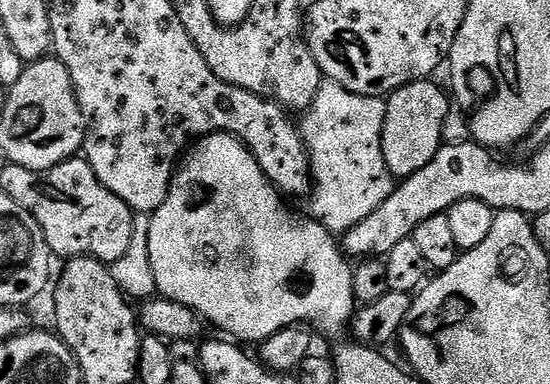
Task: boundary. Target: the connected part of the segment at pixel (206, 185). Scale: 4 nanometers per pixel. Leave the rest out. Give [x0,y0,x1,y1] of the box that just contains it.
[148,132,356,344]

